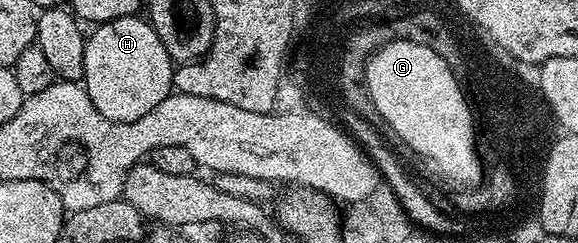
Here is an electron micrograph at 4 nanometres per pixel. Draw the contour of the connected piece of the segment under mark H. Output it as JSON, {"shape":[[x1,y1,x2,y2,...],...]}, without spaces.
{"shape":[[135,16,99,22,91,30,94,31,86,34,82,82,92,104,96,104,96,108,101,114,108,116,108,120,140,120,140,116,152,112,152,108,156,108,156,104,160,104,160,100,167,98,174,90,176,63,170,59,164,44,160,44,160,36,156,36,145,17]]}

